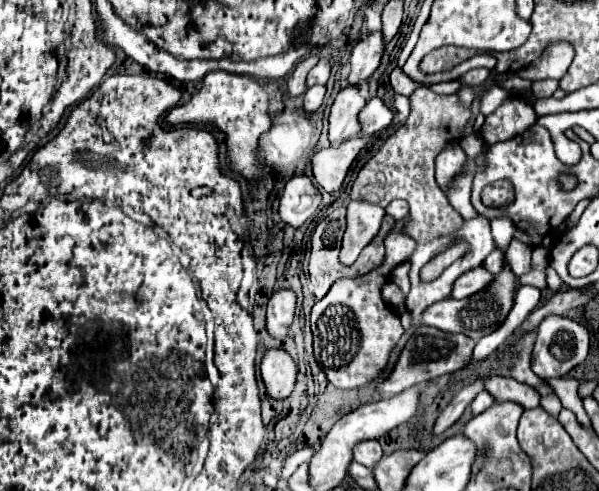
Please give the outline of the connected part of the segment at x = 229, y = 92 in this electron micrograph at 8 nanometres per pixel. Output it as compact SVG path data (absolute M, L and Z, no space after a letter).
M228 71L208 73L202 81L202 89L192 97L192 101L170 109L170 113L166 115L166 123L170 125L206 123L218 127L220 131L226 133L230 167L250 181L262 177L262 163L256 161L256 145L258 137L270 129L270 117L268 117L268 93L256 83L256 79L246 75L234 75Z

